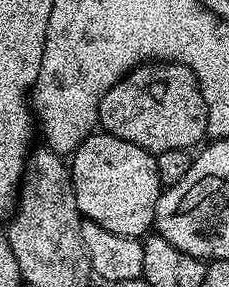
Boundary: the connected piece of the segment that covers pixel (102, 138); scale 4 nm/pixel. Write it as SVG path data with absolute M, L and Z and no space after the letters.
M94 131L71 155L71 172L75 203L84 220L99 223L115 235L138 239L144 238L154 228L155 207L163 192L154 154L135 143L127 143L127 139L119 139L104 131Z

